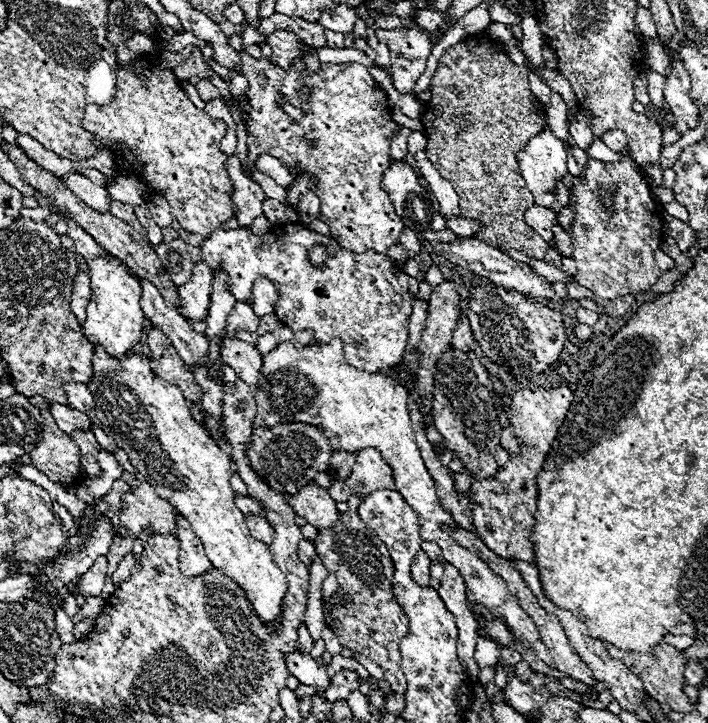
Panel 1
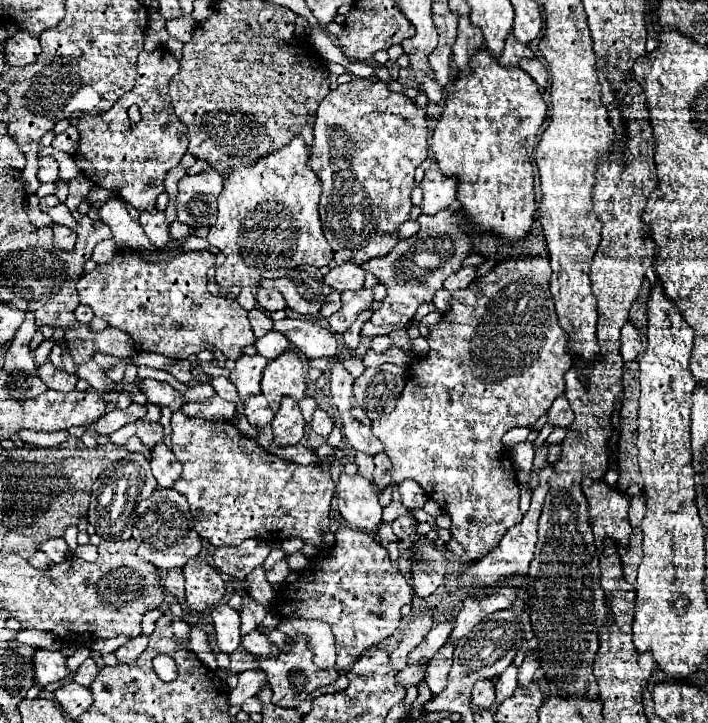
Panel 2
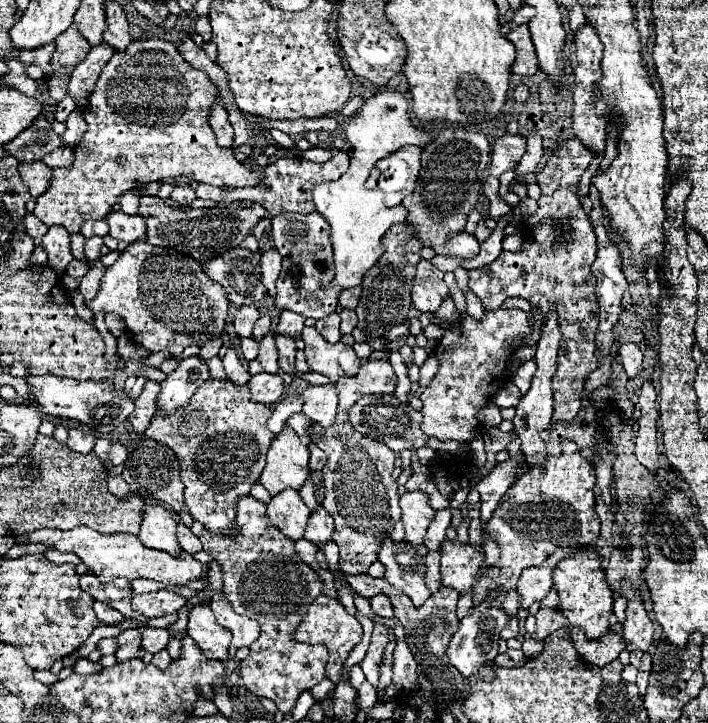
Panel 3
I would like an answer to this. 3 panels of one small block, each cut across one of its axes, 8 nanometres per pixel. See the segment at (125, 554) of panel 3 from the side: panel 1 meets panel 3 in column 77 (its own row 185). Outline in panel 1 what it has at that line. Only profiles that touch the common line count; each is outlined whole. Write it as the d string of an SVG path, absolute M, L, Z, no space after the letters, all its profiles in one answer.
M546 128L516 152L520 174L538 206L550 208L556 202L554 182L566 174L566 156L566 144Z

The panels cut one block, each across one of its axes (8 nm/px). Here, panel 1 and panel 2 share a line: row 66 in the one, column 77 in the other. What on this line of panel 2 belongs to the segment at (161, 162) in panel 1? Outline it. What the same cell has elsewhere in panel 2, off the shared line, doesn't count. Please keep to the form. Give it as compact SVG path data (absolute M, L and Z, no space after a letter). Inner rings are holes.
M160 48L154 52L142 50L138 56L138 64L136 64L134 88L126 92L108 112L100 114L100 116L80 116L78 118L76 128L80 134L80 144L78 144L78 152L74 154L78 168L94 186L114 192L118 198L122 198L124 202L134 206L138 212L156 208L156 198L158 198L158 194L164 192L164 174L170 168L174 168L188 150L188 130L182 124L182 120L176 116L172 102L168 98L168 82L178 72L178 68L180 68L178 60L166 48ZM132 104L138 104L140 112L142 112L142 120L136 126L130 126L130 122L128 122L128 108Z

